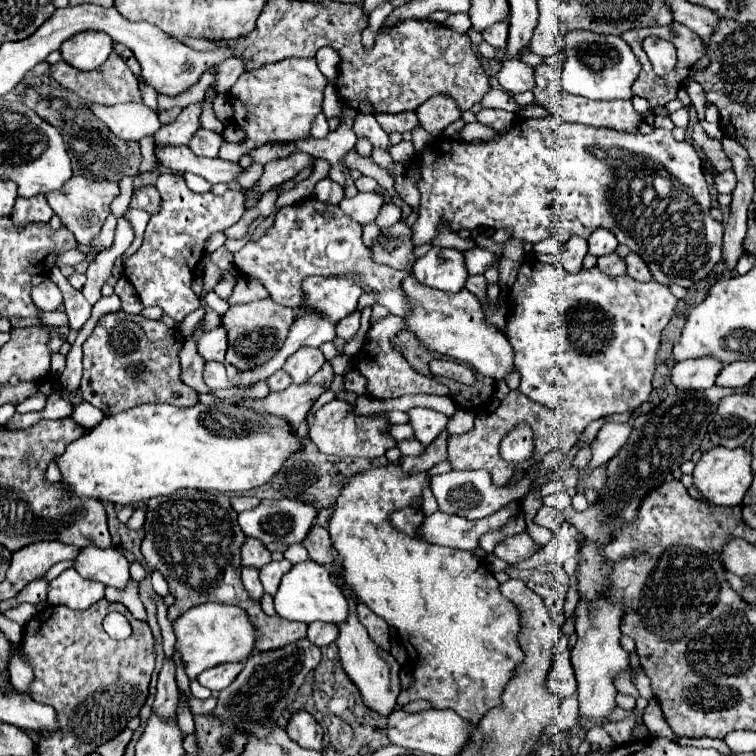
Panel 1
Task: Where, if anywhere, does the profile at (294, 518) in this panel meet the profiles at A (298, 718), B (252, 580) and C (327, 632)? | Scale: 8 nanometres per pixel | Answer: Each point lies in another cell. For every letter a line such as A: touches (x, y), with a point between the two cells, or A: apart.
A: apart
B: apart
C: apart

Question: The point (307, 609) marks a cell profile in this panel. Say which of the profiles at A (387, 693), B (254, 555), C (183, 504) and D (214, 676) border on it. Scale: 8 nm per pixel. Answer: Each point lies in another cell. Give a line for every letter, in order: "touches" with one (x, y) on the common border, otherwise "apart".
A: touches (348, 611)
B: apart
C: touches (292, 620)
D: apart

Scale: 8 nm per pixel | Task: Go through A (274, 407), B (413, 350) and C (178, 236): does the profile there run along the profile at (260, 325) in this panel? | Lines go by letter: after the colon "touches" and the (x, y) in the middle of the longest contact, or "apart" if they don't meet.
A: apart
B: apart
C: apart

